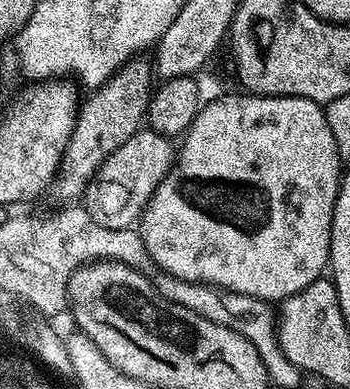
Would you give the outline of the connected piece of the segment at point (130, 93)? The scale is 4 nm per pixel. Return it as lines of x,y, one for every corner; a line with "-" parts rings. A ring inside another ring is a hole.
136,57
126,63
108,83
90,94
92,97
88,103
86,100
80,106
73,137
69,139
69,145
63,154
59,174
49,188
49,195
59,205
78,204
86,196
87,186
91,184
103,162
144,126
147,106
151,104
153,94
153,63
150,58
143,58
147,57

